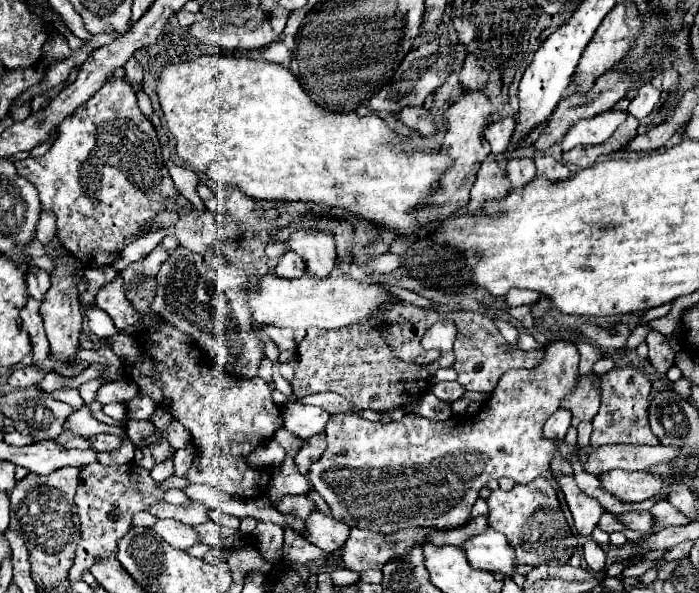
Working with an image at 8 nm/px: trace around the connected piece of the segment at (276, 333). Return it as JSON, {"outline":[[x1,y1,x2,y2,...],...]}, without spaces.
{"outline":[[266,326,264,332,276,342,276,346,280,350,288,350,288,348,296,348,298,344,294,342,294,336,292,336,292,330,284,330,284,328,274,328,274,326]]}

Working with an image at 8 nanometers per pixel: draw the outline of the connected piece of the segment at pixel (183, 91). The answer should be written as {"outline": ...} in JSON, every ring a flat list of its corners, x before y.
{"outline":[[198,56,190,62,180,62,180,64,168,64,156,82,156,94,158,94,158,102,166,120,168,130,174,134,176,138,176,154,180,156,180,160,184,160,186,164,190,164,194,170,206,174,210,180,218,182,218,184,228,184,228,186,236,186,240,188,246,196,256,198,256,200,270,200,270,202,318,202,318,204,326,204,330,208,340,208,342,212,350,212,352,216,370,220,382,228,394,226,396,232,404,232,406,226,418,226,416,222,416,206,410,206,410,202,416,202,420,206,422,200,426,200,428,196,432,196,438,186,436,180,438,176,452,164,452,158,446,156,444,152,416,152,412,146,410,138,398,138,388,124,378,116,378,114,366,114,360,116,358,112,330,112,324,110,322,106,318,106,316,102,312,102,312,98,302,90,300,82,296,80,296,76,274,62,268,60,252,60,252,58,234,58,234,56]]}

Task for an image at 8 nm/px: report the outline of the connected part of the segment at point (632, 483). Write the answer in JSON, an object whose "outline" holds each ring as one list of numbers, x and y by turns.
{"outline":[[610,470,600,478,602,486,620,502,642,502,662,492,664,478,650,472]]}

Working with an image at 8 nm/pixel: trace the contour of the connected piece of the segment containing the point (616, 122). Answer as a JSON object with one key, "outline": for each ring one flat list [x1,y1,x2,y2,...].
{"outline":[[608,110,592,120,580,120,574,124,562,140,562,150,572,150,578,144,600,144,612,136,612,132,628,118,628,112]]}

